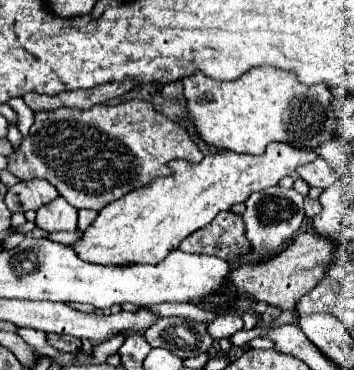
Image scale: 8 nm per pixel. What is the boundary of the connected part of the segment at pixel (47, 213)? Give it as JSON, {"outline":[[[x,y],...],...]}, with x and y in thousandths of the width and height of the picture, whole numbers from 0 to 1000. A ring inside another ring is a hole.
{"outline":[[[164,532],[102,570],[96,603],[119,624],[147,630],[147,624],[215,624],[220,619],[215,597],[220,597],[220,565],[209,565],[181,532]]]}

